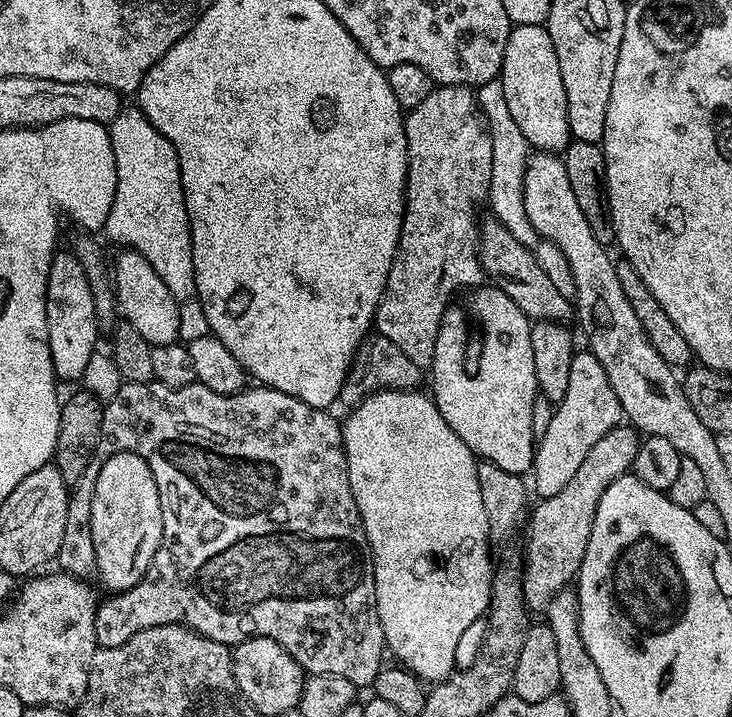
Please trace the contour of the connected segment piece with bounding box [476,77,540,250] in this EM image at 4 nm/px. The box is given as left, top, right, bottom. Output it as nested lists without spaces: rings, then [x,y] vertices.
[[[499,77],[488,80],[477,89],[477,105],[481,109],[488,136],[491,138],[491,178],[488,187],[488,202],[498,218],[497,223],[506,229],[520,245],[528,250],[535,249],[539,236],[529,224],[523,206],[522,178],[523,168],[530,148],[525,135],[518,124],[510,117],[510,108],[506,103],[505,90]]]

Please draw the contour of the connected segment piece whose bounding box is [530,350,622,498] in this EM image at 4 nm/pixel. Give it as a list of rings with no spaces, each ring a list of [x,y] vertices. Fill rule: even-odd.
[[[590,350],[577,351],[568,366],[566,398],[555,405],[546,438],[539,440],[534,448],[530,484],[537,497],[558,494],[558,490],[578,474],[578,466],[586,462],[586,454],[594,450],[594,442],[612,428],[621,427],[621,411],[611,389],[610,378],[596,355]],[[557,436],[568,436],[569,440],[555,440]]]

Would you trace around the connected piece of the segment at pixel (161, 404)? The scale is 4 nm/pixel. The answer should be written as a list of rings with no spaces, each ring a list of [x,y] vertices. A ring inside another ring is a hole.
[[[124,382],[118,394],[114,394],[114,398],[104,404],[104,417],[100,423],[100,438],[103,447],[108,450],[138,450],[143,456],[144,461],[150,466],[150,470],[154,476],[158,490],[158,498],[160,499],[161,518],[163,520],[163,532],[160,535],[160,548],[154,554],[154,558],[150,562],[148,571],[133,588],[121,591],[119,594],[112,594],[104,605],[96,608],[96,621],[94,622],[94,630],[96,631],[96,643],[102,648],[114,648],[122,646],[122,642],[126,642],[134,634],[138,634],[142,630],[150,630],[150,626],[166,626],[167,624],[181,624],[187,626],[191,631],[204,636],[208,640],[213,640],[225,646],[235,646],[244,640],[249,640],[255,636],[265,636],[274,642],[278,642],[278,646],[282,647],[300,664],[305,673],[314,676],[337,676],[338,678],[346,678],[351,684],[355,684],[357,689],[367,689],[376,681],[376,675],[381,670],[382,661],[380,659],[386,656],[386,645],[384,643],[384,631],[380,625],[378,618],[378,610],[376,609],[376,591],[374,590],[374,570],[372,569],[372,554],[368,550],[368,539],[364,533],[362,526],[362,518],[358,514],[358,506],[354,502],[354,494],[350,490],[350,482],[348,481],[348,471],[346,470],[346,462],[344,461],[344,445],[342,443],[342,428],[339,423],[336,424],[328,417],[329,413],[324,410],[311,408],[306,402],[302,402],[293,396],[287,396],[284,392],[279,392],[277,388],[269,388],[267,386],[249,387],[247,390],[237,393],[234,396],[223,396],[214,390],[207,388],[205,384],[193,382],[185,388],[171,388],[165,384],[129,384]]]

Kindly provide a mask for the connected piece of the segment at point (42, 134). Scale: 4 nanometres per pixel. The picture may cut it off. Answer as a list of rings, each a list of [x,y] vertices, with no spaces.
[[[72,117],[51,120],[43,126],[19,127],[16,136],[22,142],[40,140],[42,148],[52,148],[51,158],[60,158],[60,190],[55,207],[81,224],[85,233],[99,233],[110,214],[116,189],[114,150],[108,128],[93,120]]]

